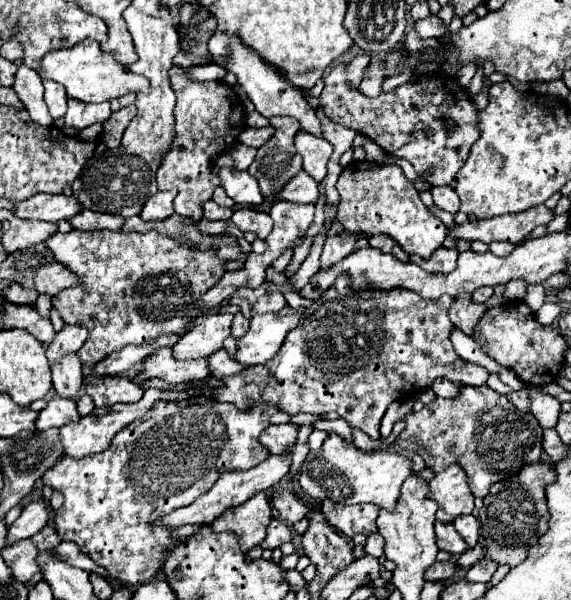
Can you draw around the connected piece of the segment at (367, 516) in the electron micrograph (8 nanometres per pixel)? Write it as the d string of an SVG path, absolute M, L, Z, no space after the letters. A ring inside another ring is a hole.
M332 500L322 502L322 514L326 520L338 528L344 536L352 538L354 534L368 536L370 532L376 532L376 516L380 508L376 504L336 504Z

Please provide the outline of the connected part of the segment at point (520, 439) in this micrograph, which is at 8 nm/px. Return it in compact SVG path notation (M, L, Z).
M486 384L478 388L462 386L460 396L456 398L436 398L434 402L426 404L420 412L410 412L404 418L404 422L406 422L406 428L396 438L396 446L406 452L420 454L426 462L426 468L434 472L442 472L450 464L460 464L468 474L470 490L476 498L486 498L492 484L518 474L526 464L540 462L540 456L542 456L542 428L536 422L536 418L532 414L520 412L514 404L508 402L504 394L490 390Z

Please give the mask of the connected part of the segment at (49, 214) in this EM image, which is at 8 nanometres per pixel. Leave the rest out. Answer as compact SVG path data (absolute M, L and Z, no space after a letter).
M38 194L30 200L24 200L14 206L14 214L18 218L28 220L44 220L44 222L58 222L76 216L82 212L82 204L74 200L74 196L50 196L50 194Z

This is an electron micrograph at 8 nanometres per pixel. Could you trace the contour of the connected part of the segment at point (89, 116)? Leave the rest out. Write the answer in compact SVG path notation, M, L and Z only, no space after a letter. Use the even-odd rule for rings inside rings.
M68 100L68 112L64 116L64 126L68 128L76 128L82 130L90 124L96 122L104 122L110 118L110 104L102 102L102 104L82 104L78 100Z

